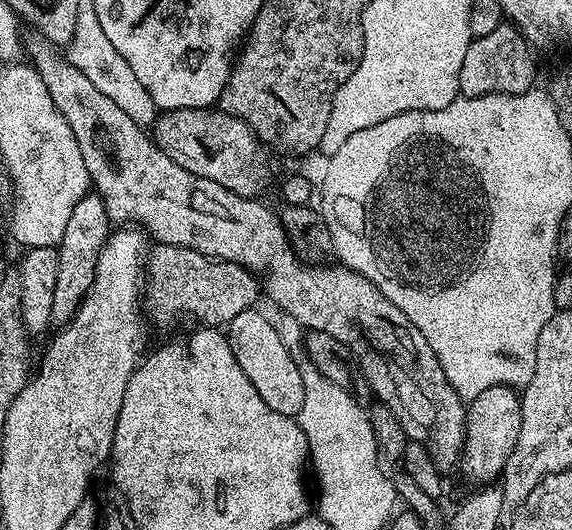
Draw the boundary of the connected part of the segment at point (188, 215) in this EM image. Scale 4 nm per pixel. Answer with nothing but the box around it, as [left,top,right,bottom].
[25,35,467,475]

